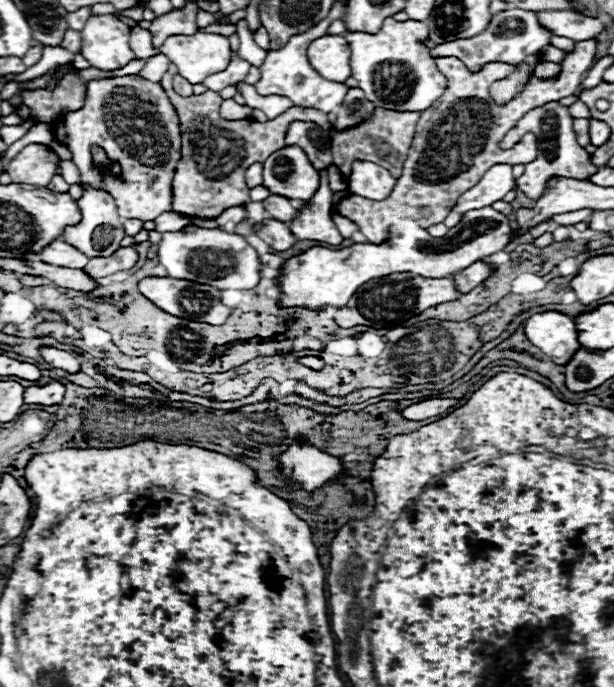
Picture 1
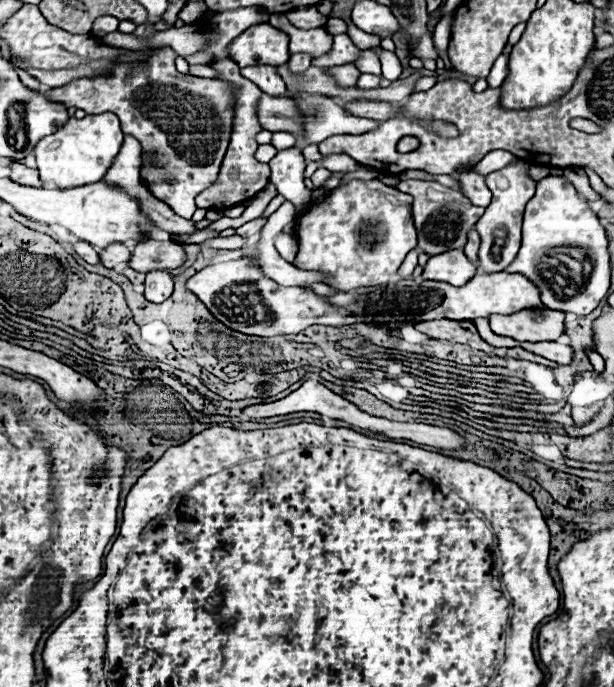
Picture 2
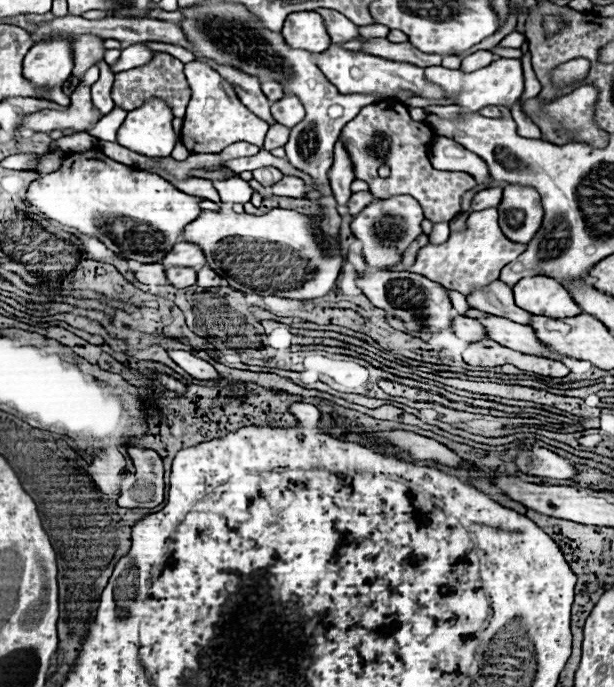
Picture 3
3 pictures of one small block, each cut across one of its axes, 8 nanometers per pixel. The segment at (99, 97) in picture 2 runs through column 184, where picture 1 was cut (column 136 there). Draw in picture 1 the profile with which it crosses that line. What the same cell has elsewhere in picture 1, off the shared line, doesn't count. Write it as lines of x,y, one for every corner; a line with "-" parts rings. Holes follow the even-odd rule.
138,74
90,80
84,106
62,116
52,126
52,132
56,142
70,150
84,184
110,192
122,218
146,222
172,210
172,180
180,160
180,122
160,84
-
122,86
132,90
114,90
-
94,145
120,164
120,176
111,176
109,168
95,167
91,153

